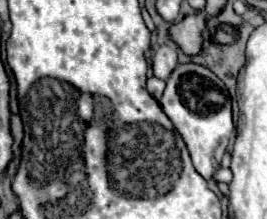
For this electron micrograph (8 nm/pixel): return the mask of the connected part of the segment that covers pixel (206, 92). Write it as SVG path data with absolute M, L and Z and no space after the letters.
M193 62L179 64L167 80L167 88L159 104L177 132L183 136L195 170L205 180L213 180L213 174L219 170L221 158L227 150L229 136L235 131L231 98L225 84L205 66Z

